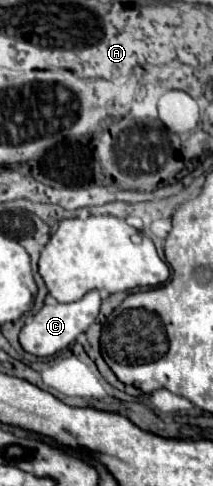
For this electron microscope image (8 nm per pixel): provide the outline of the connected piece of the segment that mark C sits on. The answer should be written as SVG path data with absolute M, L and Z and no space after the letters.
M89 291L85 297L73 303L55 303L55 305L43 305L39 313L35 313L21 329L19 341L21 347L37 357L49 357L55 355L57 351L69 347L79 333L83 333L99 315L101 307L101 295L99 291Z

